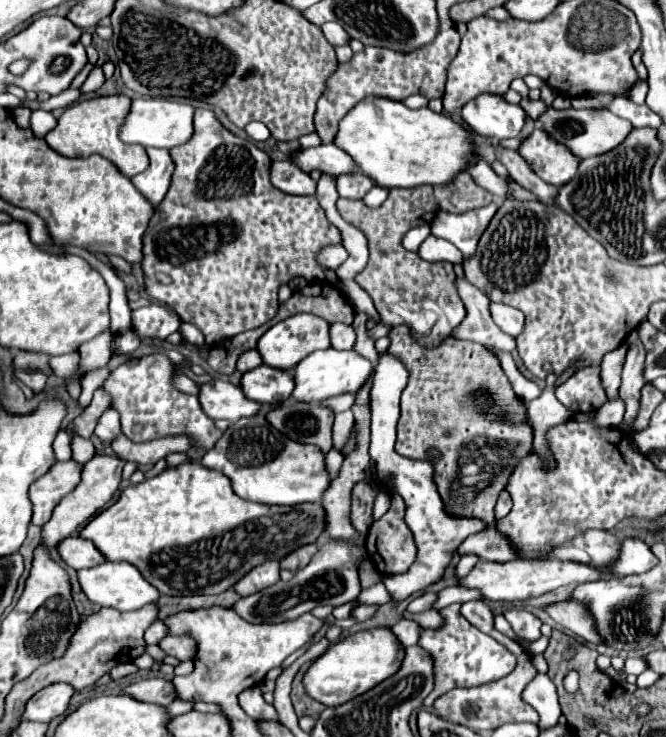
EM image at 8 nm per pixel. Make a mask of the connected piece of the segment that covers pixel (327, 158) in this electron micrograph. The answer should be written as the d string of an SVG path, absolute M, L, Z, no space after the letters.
M320 144L320 146L310 148L310 150L300 148L300 150L292 152L290 160L296 166L302 166L302 170L306 170L306 172L320 170L320 172L334 174L334 176L358 172L352 158L344 150L336 148L334 144Z

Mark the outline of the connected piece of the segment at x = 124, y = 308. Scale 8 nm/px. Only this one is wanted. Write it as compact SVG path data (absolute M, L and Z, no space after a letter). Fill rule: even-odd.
M64 246L68 254L76 254L84 258L95 270L103 276L110 290L109 313L111 317L110 329L113 334L121 334L131 329L131 312L123 281L102 261L98 260L87 250Z

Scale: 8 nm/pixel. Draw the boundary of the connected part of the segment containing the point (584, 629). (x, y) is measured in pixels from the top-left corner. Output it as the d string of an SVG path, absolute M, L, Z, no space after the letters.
M556 602L544 606L546 614L562 624L564 628L572 630L574 634L582 636L592 644L604 644L606 640L598 634L598 626L594 626L594 618L590 618L590 610L582 602Z

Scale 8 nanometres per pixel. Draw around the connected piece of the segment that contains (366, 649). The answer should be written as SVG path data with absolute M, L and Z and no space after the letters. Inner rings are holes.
M386 628L362 630L332 644L322 656L318 656L306 670L302 684L306 694L324 706L340 706L358 694L368 692L382 680L390 678L402 664L402 648L394 634Z

